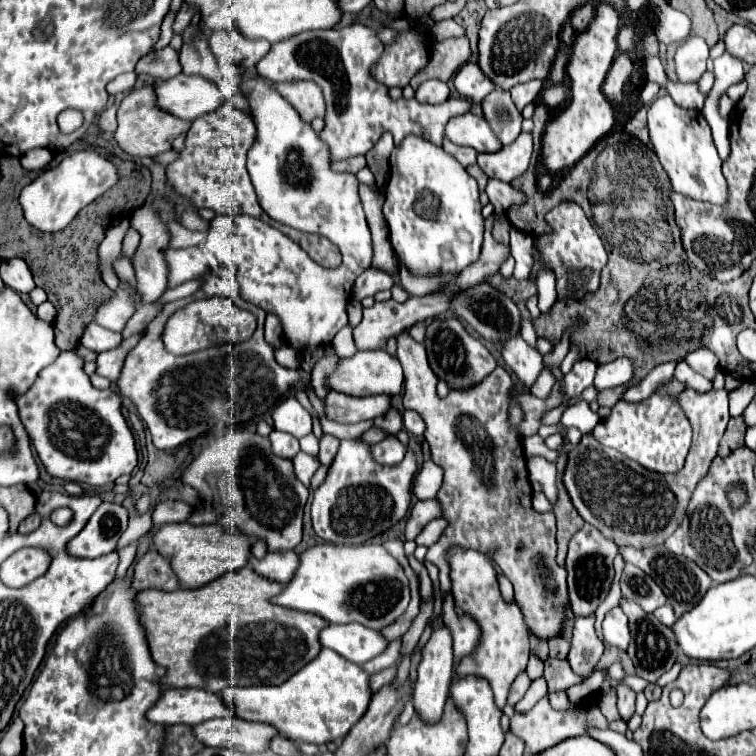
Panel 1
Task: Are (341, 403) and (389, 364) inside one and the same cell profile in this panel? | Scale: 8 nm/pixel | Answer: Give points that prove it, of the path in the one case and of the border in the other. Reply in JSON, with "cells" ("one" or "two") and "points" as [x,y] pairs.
{"cells":"two","points":[[330,390],[344,392],[348,395],[353,396],[368,396],[381,394],[392,396]]}

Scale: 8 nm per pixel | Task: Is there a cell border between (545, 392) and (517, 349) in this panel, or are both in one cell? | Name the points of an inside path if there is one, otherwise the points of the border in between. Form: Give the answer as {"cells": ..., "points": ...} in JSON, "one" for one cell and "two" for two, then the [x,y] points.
{"cells":"two","points":[[529,394],[530,389],[534,387],[535,382],[538,381],[539,376],[542,375],[542,371],[546,367]]}

